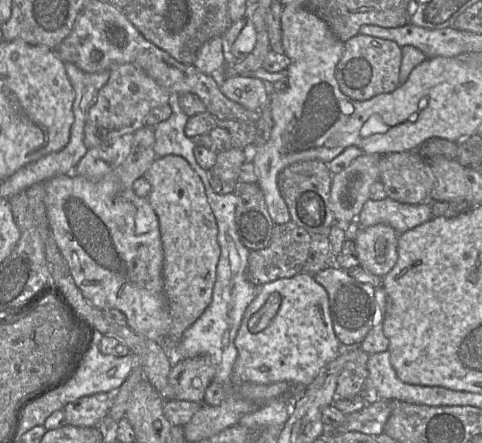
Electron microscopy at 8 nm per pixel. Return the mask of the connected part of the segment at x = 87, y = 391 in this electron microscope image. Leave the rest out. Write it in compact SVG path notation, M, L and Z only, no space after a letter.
M95 334L75 375L59 388L63 404L100 392L115 393L137 365L132 353L123 357L103 354L99 342L99 335Z

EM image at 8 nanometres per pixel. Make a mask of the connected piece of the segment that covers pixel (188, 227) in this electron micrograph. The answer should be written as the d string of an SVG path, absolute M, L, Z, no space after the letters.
M180 155L156 157L143 177L151 185L148 201L159 219L159 228L164 253L163 282L171 325L164 342L167 348L177 344L185 331L198 320L212 301L217 277L217 265L221 249L218 242L218 226L209 205L205 187L199 175Z

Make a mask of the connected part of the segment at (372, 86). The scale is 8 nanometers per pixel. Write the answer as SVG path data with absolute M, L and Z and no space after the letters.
M358 34L344 43L344 54L336 66L335 78L344 95L355 101L366 101L397 89L401 64L402 47L396 42Z

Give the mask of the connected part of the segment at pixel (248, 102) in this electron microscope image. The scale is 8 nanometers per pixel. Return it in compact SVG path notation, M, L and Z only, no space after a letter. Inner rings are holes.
M235 76L219 81L219 87L228 99L251 111L260 111L269 103L264 82L255 77Z

